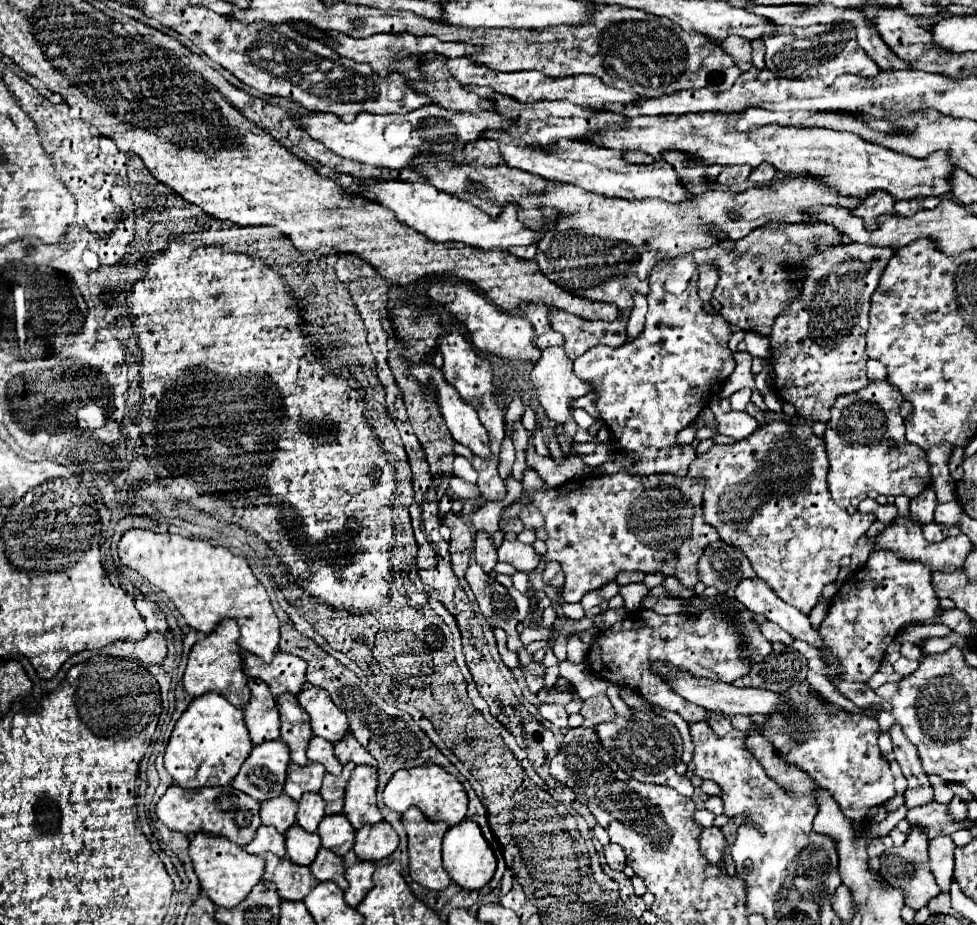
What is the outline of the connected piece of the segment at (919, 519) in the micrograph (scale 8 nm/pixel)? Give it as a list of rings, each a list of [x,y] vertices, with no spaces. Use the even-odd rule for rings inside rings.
[[[928,487],[928,491],[922,491],[916,499],[910,501],[910,517],[916,519],[916,523],[930,523],[934,509],[936,509],[936,493],[932,487]]]

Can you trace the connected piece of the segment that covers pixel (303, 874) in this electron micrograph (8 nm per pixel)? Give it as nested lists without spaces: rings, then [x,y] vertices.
[[[272,853],[264,855],[266,873],[264,879],[274,883],[280,899],[286,901],[302,901],[320,881],[312,875],[308,867],[292,863],[288,857],[276,857]]]

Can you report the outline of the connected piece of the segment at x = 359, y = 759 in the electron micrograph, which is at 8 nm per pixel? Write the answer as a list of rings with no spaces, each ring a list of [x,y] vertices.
[[[352,735],[344,737],[340,743],[334,743],[334,749],[336,749],[336,757],[342,765],[346,765],[350,761],[356,765],[372,765],[372,767],[378,765],[376,759],[372,755],[368,755],[368,751]]]

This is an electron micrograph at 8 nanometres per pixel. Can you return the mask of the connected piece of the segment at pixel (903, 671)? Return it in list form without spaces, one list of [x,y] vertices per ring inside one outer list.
[[[900,657],[896,663],[894,663],[894,671],[900,673],[900,675],[910,675],[912,671],[916,671],[920,665],[920,661],[910,661],[906,657]]]

